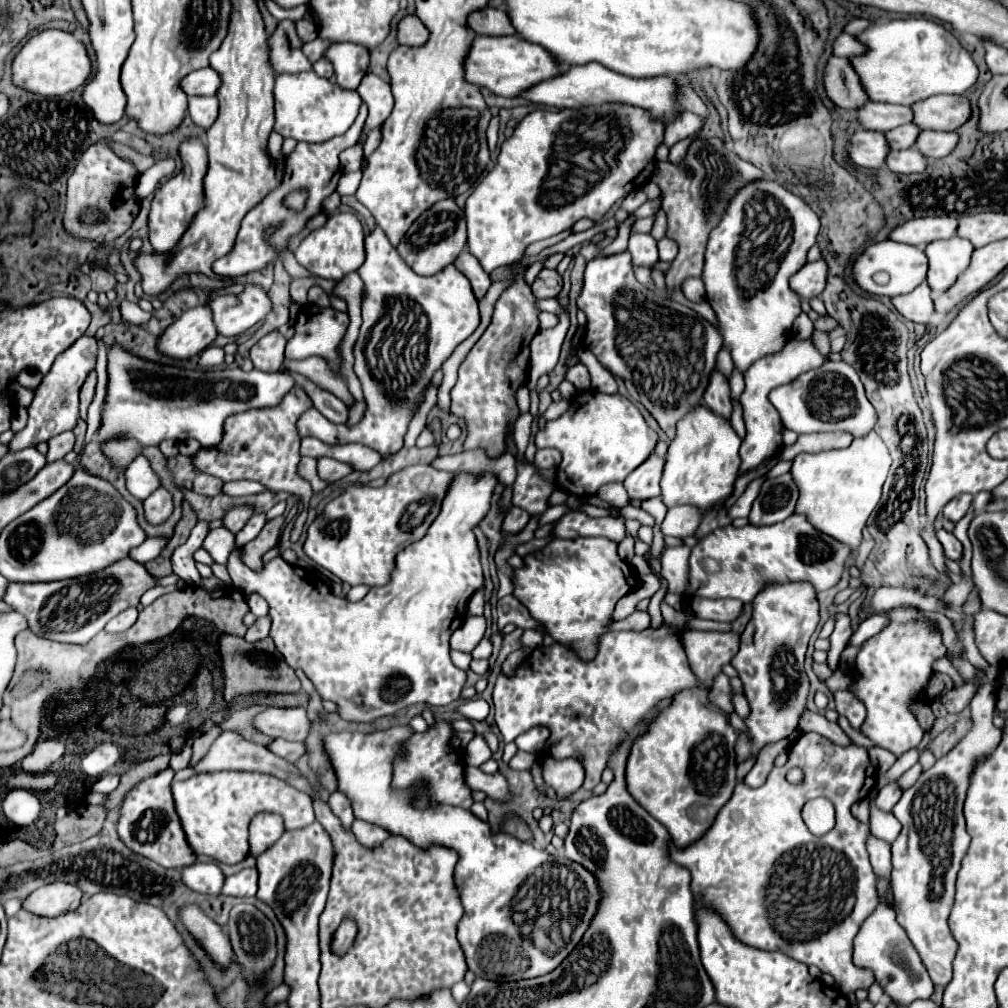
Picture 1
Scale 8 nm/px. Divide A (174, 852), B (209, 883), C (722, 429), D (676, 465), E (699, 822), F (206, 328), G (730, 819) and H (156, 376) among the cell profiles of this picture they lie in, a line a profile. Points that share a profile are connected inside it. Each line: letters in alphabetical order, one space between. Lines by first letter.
A
B
C D
E
F
G
H

